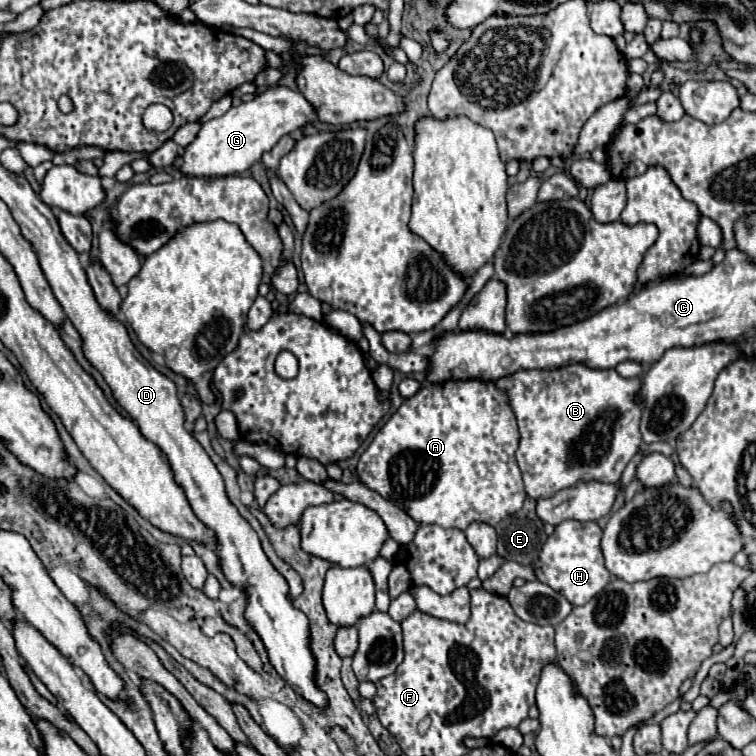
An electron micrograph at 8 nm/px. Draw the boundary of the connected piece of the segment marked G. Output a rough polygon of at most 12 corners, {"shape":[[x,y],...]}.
{"shape":[[286,86],[204,122],[188,176],[248,170],[318,110]]}

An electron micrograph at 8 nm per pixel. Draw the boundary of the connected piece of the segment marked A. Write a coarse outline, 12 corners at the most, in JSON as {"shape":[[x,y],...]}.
{"shape":[[482,380],[424,386],[362,452],[366,488],[426,522],[526,500],[516,418]]}

